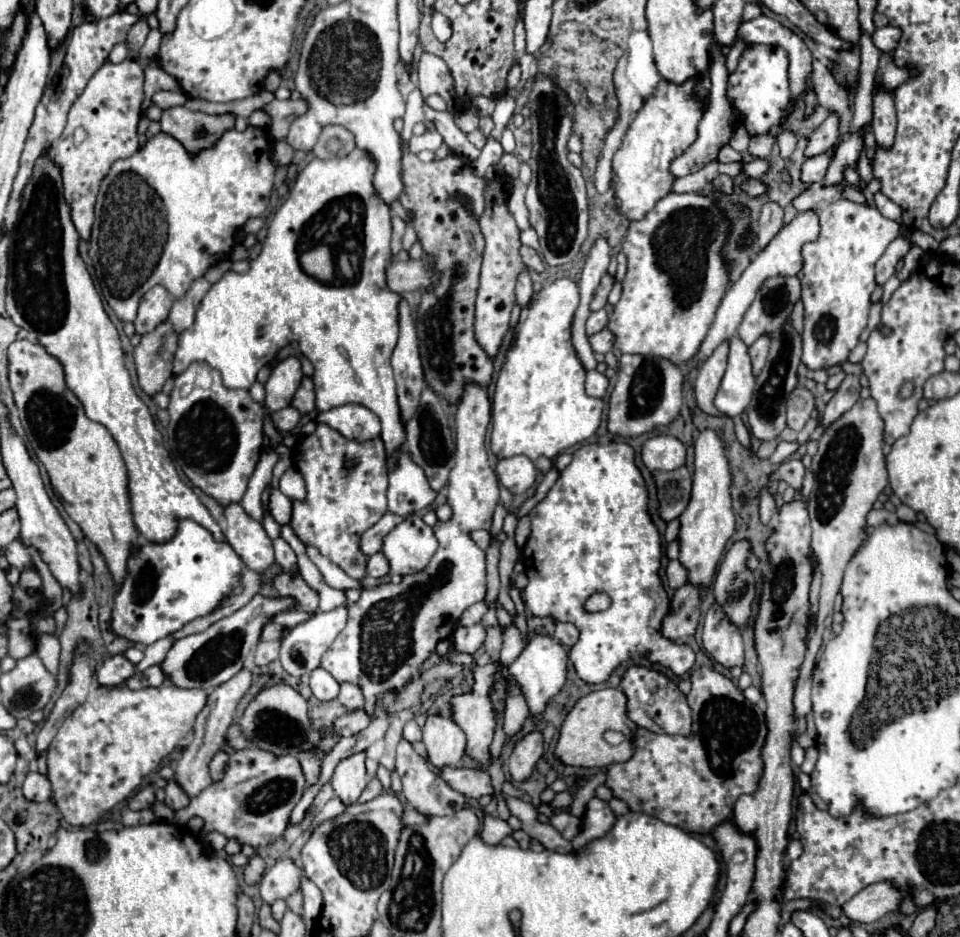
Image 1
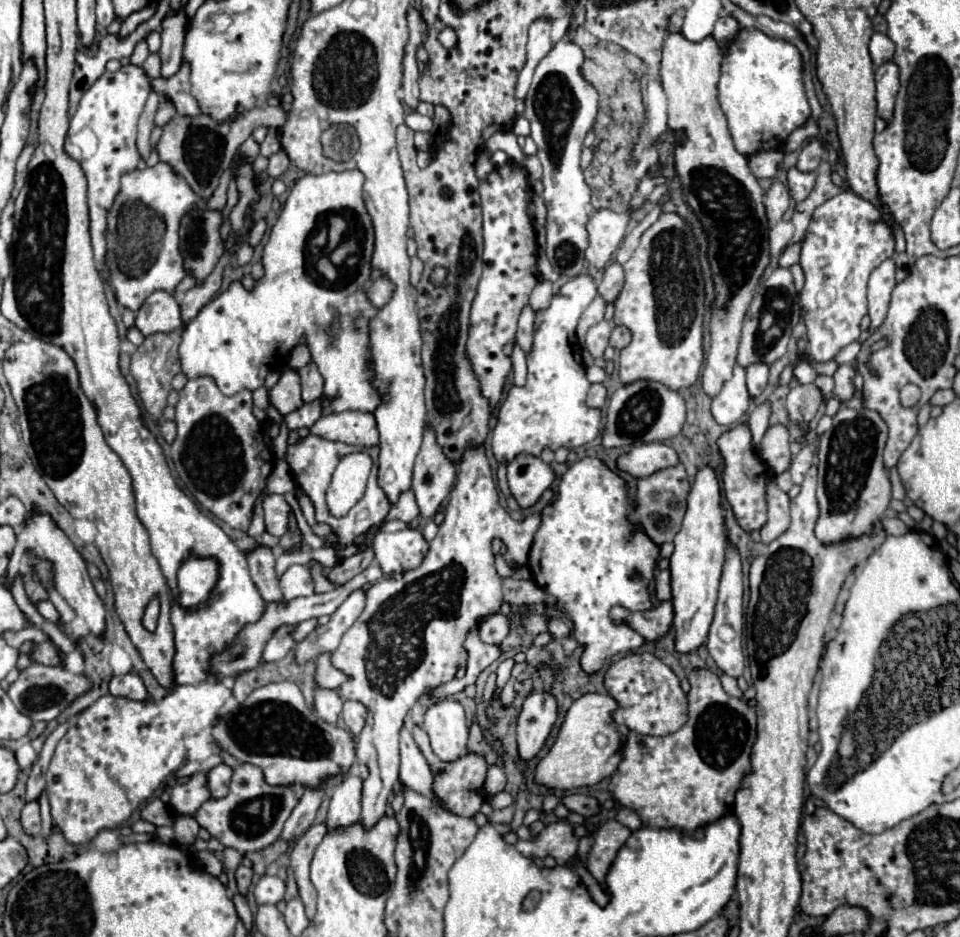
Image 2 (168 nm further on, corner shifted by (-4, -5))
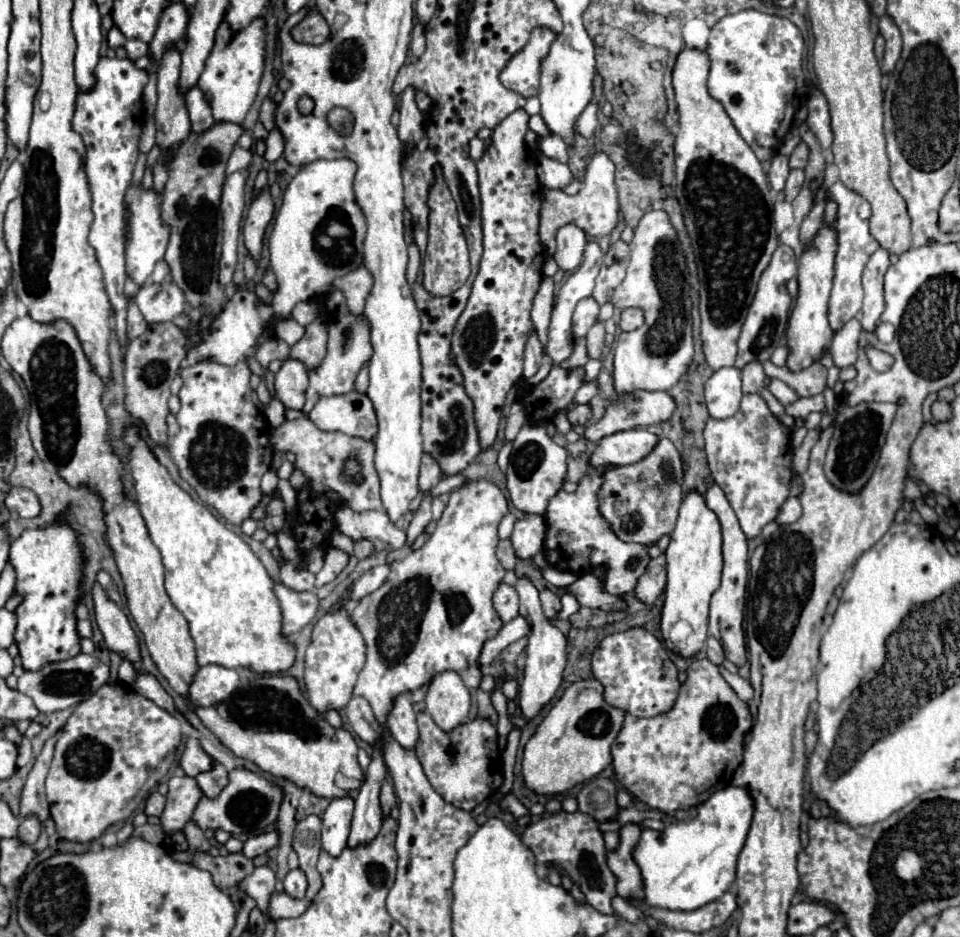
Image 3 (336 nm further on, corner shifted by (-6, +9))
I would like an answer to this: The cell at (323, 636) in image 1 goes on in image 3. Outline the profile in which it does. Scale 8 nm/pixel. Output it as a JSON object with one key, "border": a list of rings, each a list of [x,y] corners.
{"border":[[[382,564],[382,566],[374,566],[374,568],[368,570],[366,574],[362,574],[362,576],[354,582],[352,598],[354,598],[354,600],[360,600],[360,598],[372,594],[374,590],[378,590],[378,588],[386,582],[388,572],[390,572],[390,566],[388,566],[388,564]]]}

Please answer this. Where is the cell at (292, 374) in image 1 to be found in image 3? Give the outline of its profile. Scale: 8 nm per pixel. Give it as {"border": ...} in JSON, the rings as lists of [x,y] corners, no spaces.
{"border":[[[286,360],[276,372],[276,396],[278,400],[292,410],[302,410],[306,402],[306,388],[308,388],[308,370],[300,360]]]}

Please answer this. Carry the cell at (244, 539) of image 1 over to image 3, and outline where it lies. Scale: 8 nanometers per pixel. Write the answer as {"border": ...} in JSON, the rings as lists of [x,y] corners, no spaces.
{"border":[[[284,584],[274,586],[282,608],[282,634],[290,636],[312,622],[318,610],[316,592],[292,592]]]}

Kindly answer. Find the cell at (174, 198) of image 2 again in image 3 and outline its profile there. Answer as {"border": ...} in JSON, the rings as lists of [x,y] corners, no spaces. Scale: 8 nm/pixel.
{"border":[[[142,186],[128,188],[126,194],[126,208],[130,208],[130,240],[126,242],[126,270],[128,276],[136,284],[146,284],[156,262],[164,258],[164,248],[168,244],[168,228],[160,224],[160,194],[154,190],[144,190]]]}

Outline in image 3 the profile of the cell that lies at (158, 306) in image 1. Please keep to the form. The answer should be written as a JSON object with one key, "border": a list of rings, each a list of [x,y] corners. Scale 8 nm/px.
{"border":[[[172,282],[144,284],[134,300],[148,324],[172,322],[184,310],[184,294]]]}

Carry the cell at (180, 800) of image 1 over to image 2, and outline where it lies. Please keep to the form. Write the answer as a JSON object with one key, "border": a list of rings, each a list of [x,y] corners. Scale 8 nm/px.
{"border":[[[178,814],[176,816],[176,822],[174,822],[174,840],[178,844],[192,844],[198,836],[198,822],[194,816],[188,816],[188,814]]]}

